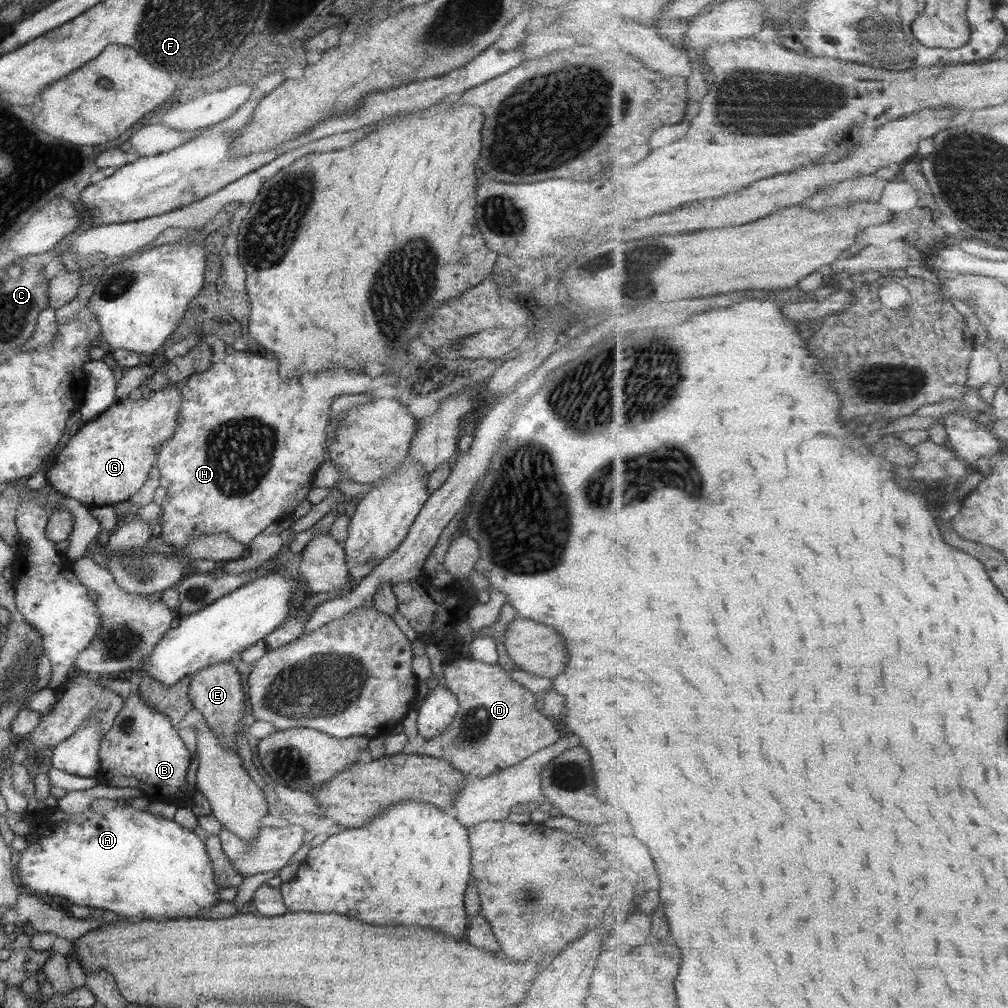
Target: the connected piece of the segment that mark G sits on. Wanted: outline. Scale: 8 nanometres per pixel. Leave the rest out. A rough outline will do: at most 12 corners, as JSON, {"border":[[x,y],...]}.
{"border":[[178,384],[79,427],[46,484],[85,506],[127,501],[171,436]]}

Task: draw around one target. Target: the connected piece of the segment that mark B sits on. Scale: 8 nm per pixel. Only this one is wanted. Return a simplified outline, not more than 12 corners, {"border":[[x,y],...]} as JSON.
{"border":[[136,690],[104,732],[99,785],[189,806],[189,751]]}

